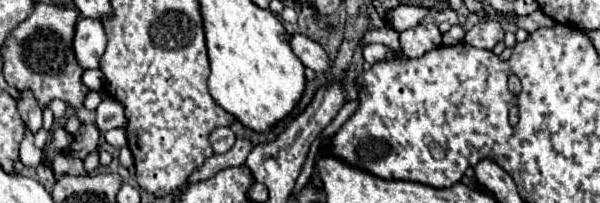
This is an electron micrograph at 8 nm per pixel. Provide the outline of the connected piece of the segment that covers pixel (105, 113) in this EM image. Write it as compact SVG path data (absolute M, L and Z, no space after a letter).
M103 99L97 107L97 127L99 131L111 131L117 127L125 127L125 109L117 99Z

